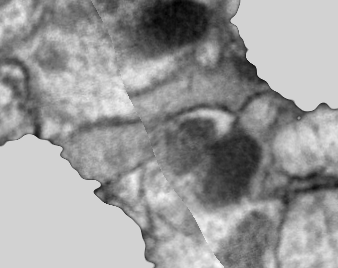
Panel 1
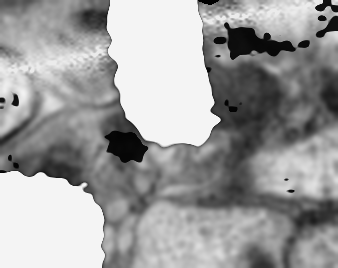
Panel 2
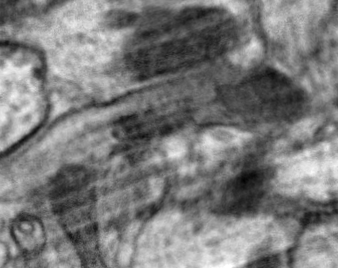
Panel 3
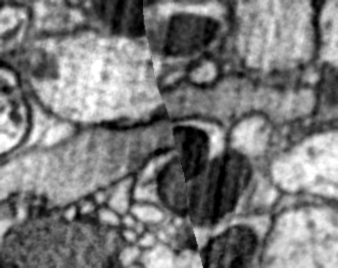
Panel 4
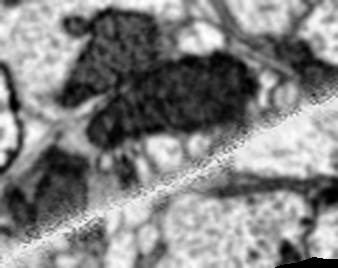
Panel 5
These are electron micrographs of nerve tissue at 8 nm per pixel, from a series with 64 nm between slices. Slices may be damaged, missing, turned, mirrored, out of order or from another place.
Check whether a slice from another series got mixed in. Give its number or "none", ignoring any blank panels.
none

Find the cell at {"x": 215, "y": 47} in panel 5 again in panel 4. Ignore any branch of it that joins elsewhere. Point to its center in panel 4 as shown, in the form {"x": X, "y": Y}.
{"x": 206, "y": 73}

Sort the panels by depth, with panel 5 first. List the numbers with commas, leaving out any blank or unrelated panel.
5, 2, 3, 1, 4

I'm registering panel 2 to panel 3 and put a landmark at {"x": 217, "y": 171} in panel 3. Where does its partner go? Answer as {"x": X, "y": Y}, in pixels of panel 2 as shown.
{"x": 202, "y": 173}

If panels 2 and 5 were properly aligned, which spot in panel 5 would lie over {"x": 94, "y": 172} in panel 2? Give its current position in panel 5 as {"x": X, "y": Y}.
{"x": 98, "y": 191}

